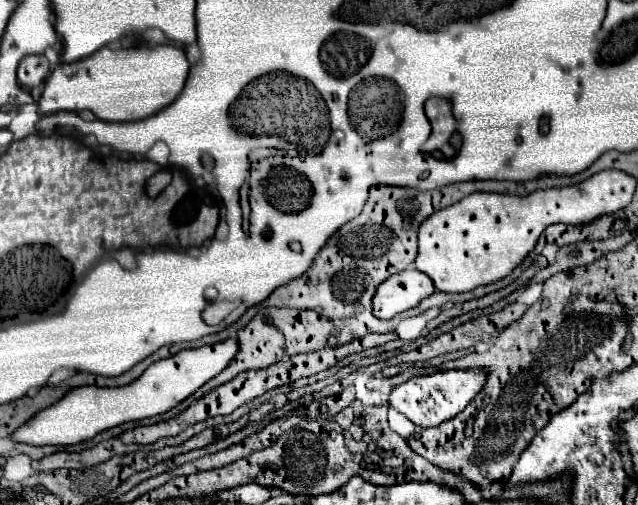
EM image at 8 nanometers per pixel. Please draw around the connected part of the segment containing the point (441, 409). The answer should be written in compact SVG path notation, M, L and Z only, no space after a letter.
M442 371L434 375L422 375L422 377L412 377L410 381L398 385L392 395L390 395L390 405L406 415L414 425L420 427L436 427L454 415L458 415L472 399L474 395L482 389L486 383L486 373L484 371Z

